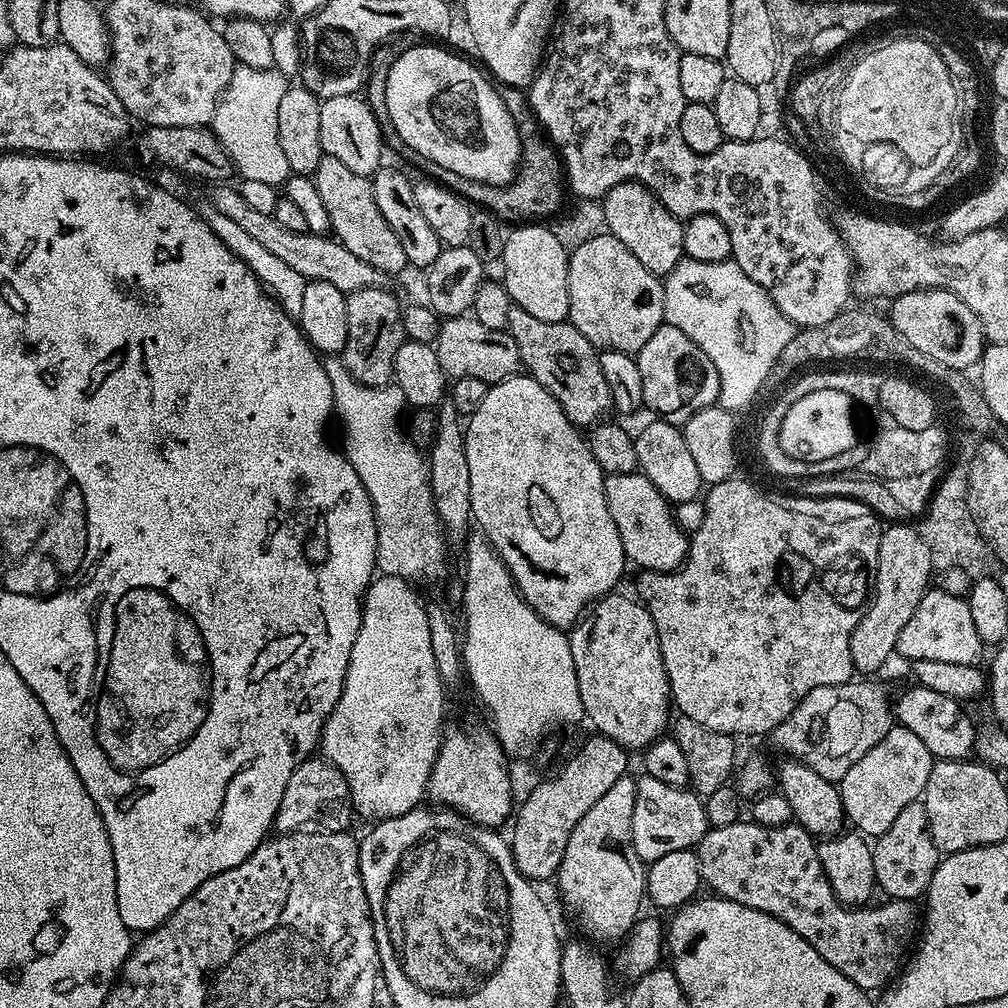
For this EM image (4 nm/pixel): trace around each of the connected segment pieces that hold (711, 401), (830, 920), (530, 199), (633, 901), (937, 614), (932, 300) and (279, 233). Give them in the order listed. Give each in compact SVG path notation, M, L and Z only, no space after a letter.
M661 324L658 330L654 330L654 338L642 346L642 350L635 353L638 362L638 371L642 374L642 398L644 399L644 408L652 411L659 419L668 420L670 423L683 426L694 414L701 412L703 408L713 407L720 399L720 379L718 370L714 368L714 362L702 354L702 350L678 326Z
M741 818L730 826L709 827L705 836L696 843L694 851L698 858L701 881L707 887L709 884L716 891L713 893L717 897L750 906L754 910L762 910L762 914L778 918L778 922L790 926L794 934L806 938L806 942L810 942L810 946L814 946L814 950L818 950L818 954L822 954L822 958L826 958L826 962L830 962L834 970L846 974L846 978L850 978L854 986L869 994L875 993L901 971L902 961L918 936L918 925L922 920L921 909L914 900L892 899L886 906L877 908L844 904L834 894L826 878L826 870L822 870L816 845L817 841L801 824L793 822L786 826L767 828L752 823L751 819Z
M497 83L496 93L502 98L506 110L510 110L510 118L514 118L520 134L520 169L511 182L508 184L474 182L470 178L462 178L462 174L454 174L454 170L446 170L438 166L438 162L430 162L430 158L422 158L422 162L414 162L415 167L427 179L446 186L446 190L466 198L468 203L477 209L493 212L498 219L504 221L505 225L516 226L521 222L547 221L547 216L555 217L565 207L563 204L566 184L562 179L564 166L560 163L560 153L556 151L556 147L548 139L544 129L540 127L525 89Z
M622 775L606 794L602 794L602 798L598 798L598 802L594 802L594 806L590 806L590 810L586 810L586 814L582 814L578 826L574 826L570 834L570 842L566 842L566 854L562 854L560 868L554 877L555 883L560 883L565 906L580 919L580 928L587 932L589 941L623 941L642 916L640 903L646 900L646 864L638 858L632 845L635 793L636 776Z
M943 586L929 587L910 622L906 622L902 634L898 634L895 655L905 656L908 662L933 660L934 662L962 662L976 664L986 651L986 645L978 636L970 606L963 595L950 593Z
M919 288L895 297L891 304L890 319L893 326L929 361L937 360L950 368L948 370L963 370L980 363L980 356L986 347L982 326L974 310L970 310L962 298L950 294L950 290Z
M216 182L211 185L211 188L212 200L216 203L213 204L215 211L233 219L238 226L242 226L242 230L246 230L246 234L250 234L250 238L256 239L262 247L270 250L270 254L274 254L280 261L286 262L286 266L298 270L298 274L302 274L305 280L330 282L346 294L363 288L389 287L389 273L370 266L370 262L362 262L362 258L350 254L350 250L346 250L346 246L331 235L316 236L307 230L295 232L282 226L282 222L278 222L275 215L261 214L258 210L254 210L254 206L249 206L246 198L242 198L238 188L231 183Z

